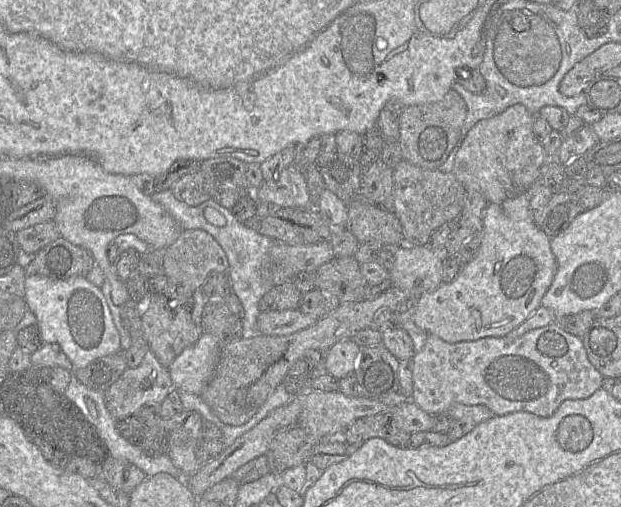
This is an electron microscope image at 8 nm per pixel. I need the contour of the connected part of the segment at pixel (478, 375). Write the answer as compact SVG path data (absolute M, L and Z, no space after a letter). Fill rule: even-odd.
M554 321L544 327L533 329L517 338L485 337L476 341L461 341L448 343L435 335L429 335L423 349L414 354L413 358L413 392L410 400L424 412L431 416L444 414L453 404L483 405L489 408L494 415L505 415L512 412L524 411L537 416L552 416L560 404L568 399L585 399L601 388L603 376L594 368L587 357L582 338L566 332L559 321Z

